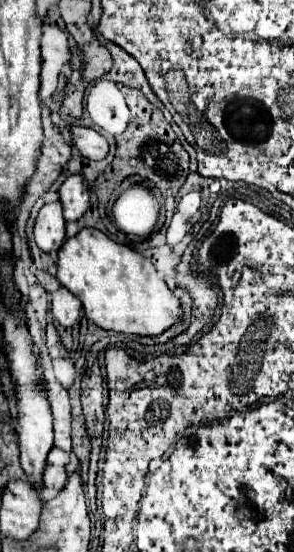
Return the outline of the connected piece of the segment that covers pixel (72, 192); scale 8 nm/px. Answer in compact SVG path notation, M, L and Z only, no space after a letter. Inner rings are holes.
M72 174L70 178L66 178L66 182L58 190L58 196L64 208L66 222L80 220L88 210L88 190L84 190L80 174Z

